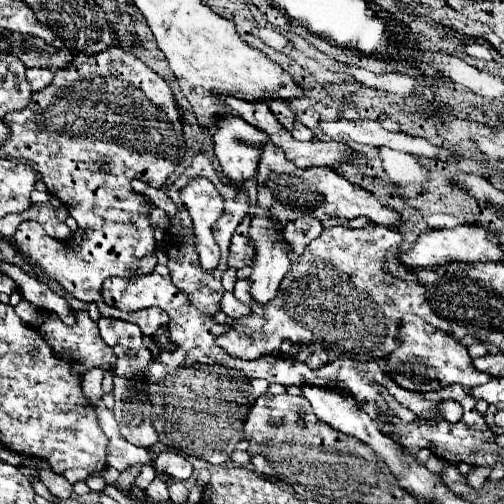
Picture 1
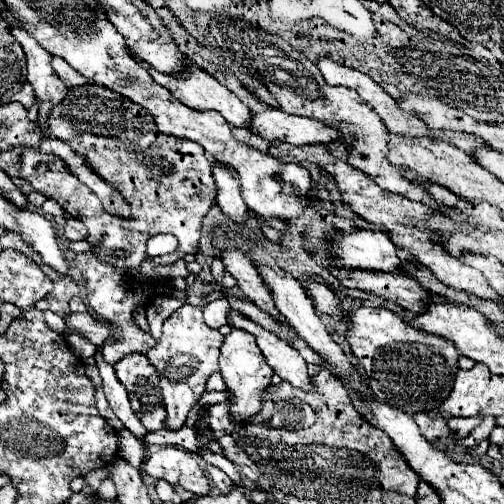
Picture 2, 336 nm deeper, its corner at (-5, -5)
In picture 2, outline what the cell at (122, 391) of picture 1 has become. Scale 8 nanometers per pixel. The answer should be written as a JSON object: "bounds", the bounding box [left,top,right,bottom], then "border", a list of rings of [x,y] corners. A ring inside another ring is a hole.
{"bounds":[114,353,166,431],"border":[[[130,353],[122,361],[118,361],[114,369],[116,377],[126,387],[136,417],[148,431],[162,429],[166,411],[158,385],[158,371],[148,363],[146,355]]]}

